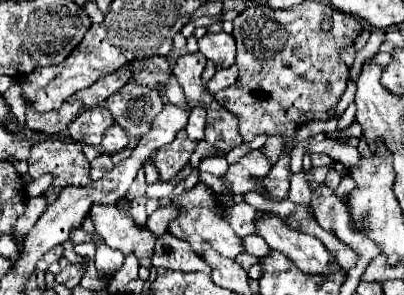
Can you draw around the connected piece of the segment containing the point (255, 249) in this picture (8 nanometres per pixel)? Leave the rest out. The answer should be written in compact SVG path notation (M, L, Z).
M247 235L247 237L243 239L243 245L245 245L245 251L247 251L247 253L251 253L251 255L255 255L255 257L259 257L259 259L271 255L269 245L267 245L259 235Z

